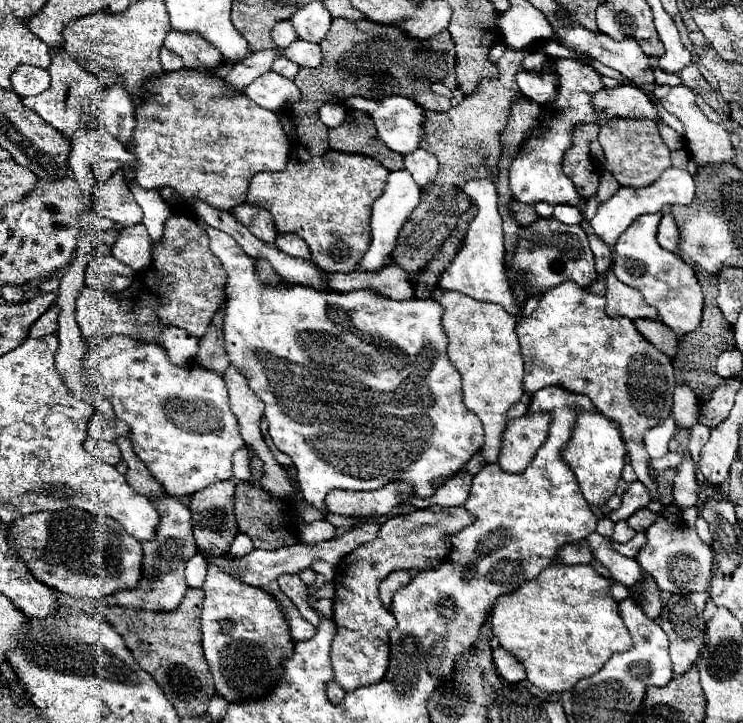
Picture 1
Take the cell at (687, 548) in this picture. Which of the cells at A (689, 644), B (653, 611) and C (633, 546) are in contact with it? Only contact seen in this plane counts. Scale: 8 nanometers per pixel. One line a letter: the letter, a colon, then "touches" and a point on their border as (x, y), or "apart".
A: touches (692, 592)
B: touches (654, 581)
C: touches (642, 545)

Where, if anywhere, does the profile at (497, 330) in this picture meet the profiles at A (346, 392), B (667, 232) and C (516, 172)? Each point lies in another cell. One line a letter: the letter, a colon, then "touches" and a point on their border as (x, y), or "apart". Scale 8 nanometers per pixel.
A: touches (458, 371)
B: apart
C: apart

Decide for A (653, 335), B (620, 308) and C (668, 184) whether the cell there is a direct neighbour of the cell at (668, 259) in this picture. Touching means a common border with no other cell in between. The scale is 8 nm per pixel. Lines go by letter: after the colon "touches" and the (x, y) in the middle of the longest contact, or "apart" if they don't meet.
A: touches (668, 326)
B: touches (637, 289)
C: touches (632, 221)

